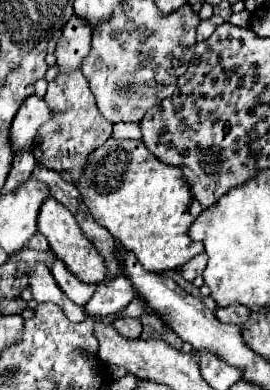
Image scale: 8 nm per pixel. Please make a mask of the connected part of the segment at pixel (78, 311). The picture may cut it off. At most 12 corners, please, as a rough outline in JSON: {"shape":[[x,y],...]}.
{"shape":[[47,266],[31,272],[37,302],[57,304],[71,320],[85,320],[85,308],[57,288]]}

